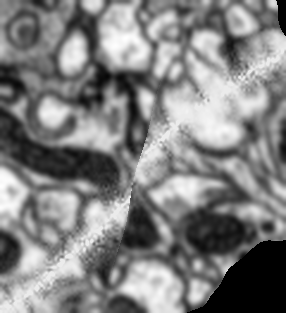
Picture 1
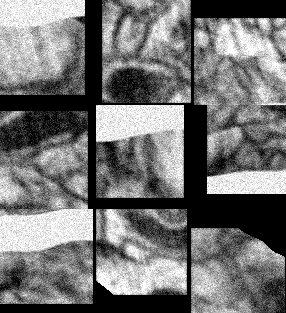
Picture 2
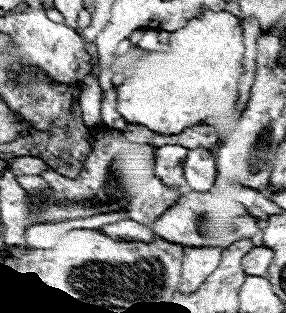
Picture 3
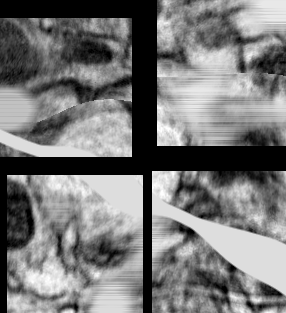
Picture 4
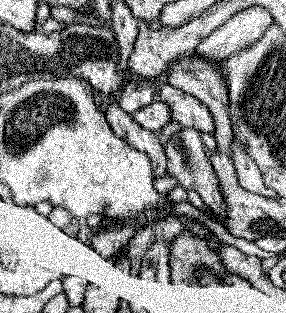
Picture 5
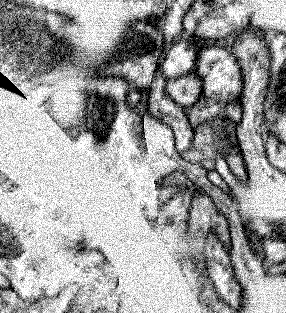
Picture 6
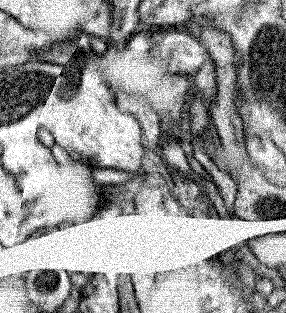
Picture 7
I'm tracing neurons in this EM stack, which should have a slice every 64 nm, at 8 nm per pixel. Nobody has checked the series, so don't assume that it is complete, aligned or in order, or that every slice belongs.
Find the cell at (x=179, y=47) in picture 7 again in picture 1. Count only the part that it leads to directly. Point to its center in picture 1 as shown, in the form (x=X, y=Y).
(x=57, y=205)

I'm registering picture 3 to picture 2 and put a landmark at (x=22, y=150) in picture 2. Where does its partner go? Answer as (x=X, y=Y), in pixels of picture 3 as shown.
(x=114, y=209)

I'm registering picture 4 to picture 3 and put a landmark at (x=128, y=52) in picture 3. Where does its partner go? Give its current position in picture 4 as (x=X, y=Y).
(x=82, y=253)

